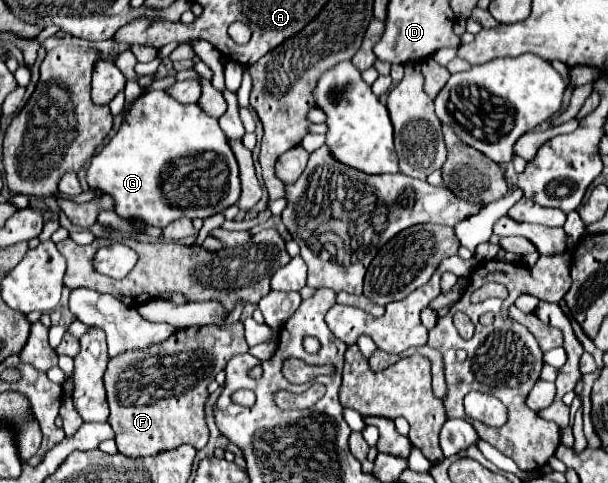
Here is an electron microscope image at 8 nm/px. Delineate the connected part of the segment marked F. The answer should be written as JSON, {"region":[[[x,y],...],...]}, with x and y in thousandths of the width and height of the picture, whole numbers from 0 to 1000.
{"region":[[[398,667],[382,671],[372,683],[352,675],[316,675],[289,683],[270,712],[257,720],[237,720],[230,729],[204,729],[204,737],[188,737],[178,749],[178,766],[171,778],[178,836],[181,836],[181,882],[191,894],[191,919],[204,944],[250,944],[260,936],[286,932],[296,919],[316,919],[322,932],[332,932],[342,915],[342,882],[336,870],[336,832],[342,824],[342,795],[352,778],[372,758],[372,749],[388,737],[408,729],[408,712],[401,704]]]}

